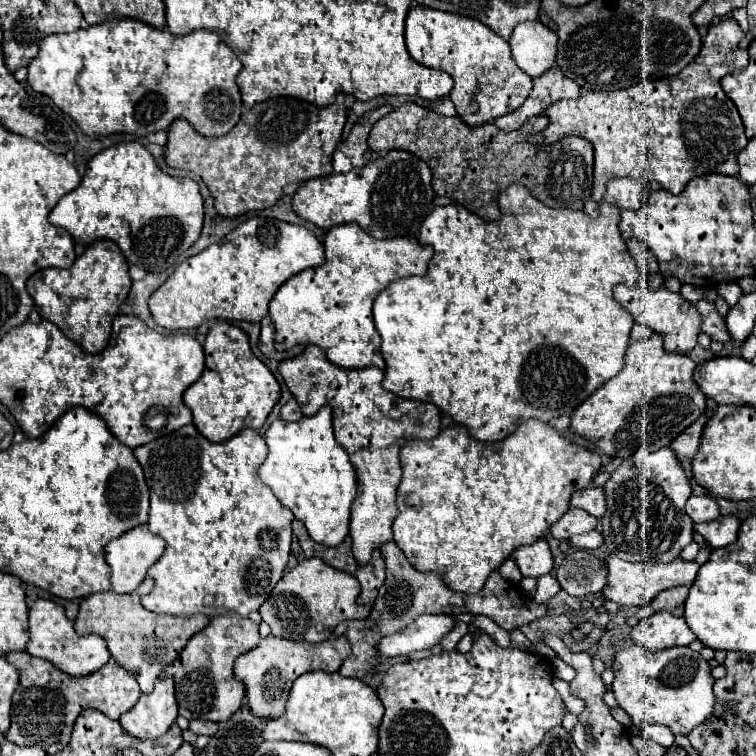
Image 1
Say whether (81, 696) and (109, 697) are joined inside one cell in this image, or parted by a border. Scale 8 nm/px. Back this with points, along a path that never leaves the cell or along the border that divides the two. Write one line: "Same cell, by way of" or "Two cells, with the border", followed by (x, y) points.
Same cell, by way of (109, 696)

